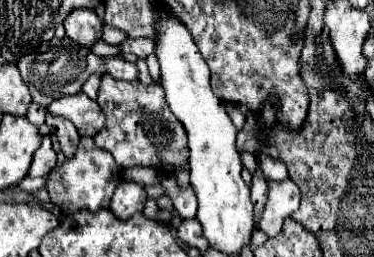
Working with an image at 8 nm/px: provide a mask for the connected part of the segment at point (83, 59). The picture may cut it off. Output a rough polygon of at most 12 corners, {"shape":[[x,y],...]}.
{"shape":[[69,37],[23,55],[33,103],[79,93],[93,71],[135,83],[135,63],[97,57]]}

